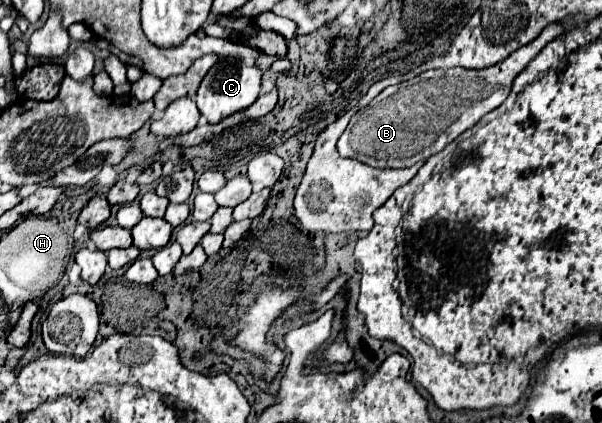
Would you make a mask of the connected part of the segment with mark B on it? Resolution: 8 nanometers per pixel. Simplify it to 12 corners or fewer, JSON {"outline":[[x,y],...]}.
{"outline":[[569,16],[505,62],[427,70],[337,148],[375,168],[439,154],[511,94]]}

